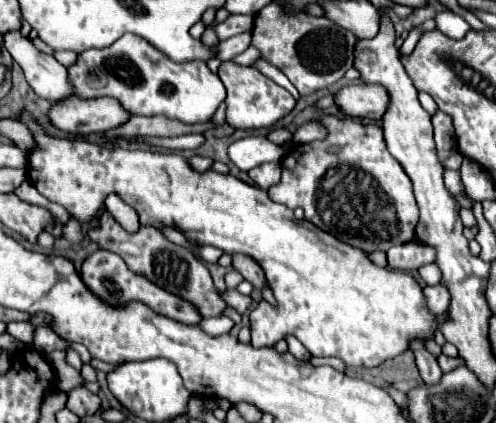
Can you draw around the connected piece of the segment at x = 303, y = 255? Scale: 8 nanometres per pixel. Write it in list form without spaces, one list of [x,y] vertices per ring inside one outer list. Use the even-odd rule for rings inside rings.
[[[21,111],[19,121],[31,131],[35,141],[35,147],[29,151],[29,181],[43,197],[63,205],[79,223],[91,223],[103,209],[107,195],[115,193],[137,211],[141,225],[151,225],[155,229],[173,227],[199,245],[213,245],[229,255],[245,253],[253,257],[263,267],[277,299],[277,305],[263,301],[255,311],[251,311],[253,347],[275,347],[277,341],[287,335],[295,335],[313,357],[339,357],[349,367],[377,367],[387,359],[395,359],[409,351],[411,341],[433,339],[435,331],[449,319],[447,313],[433,315],[427,309],[423,287],[409,273],[377,267],[361,249],[353,249],[351,245],[337,241],[333,235],[317,229],[305,219],[295,219],[293,211],[271,201],[267,191],[233,175],[221,175],[211,169],[197,173],[179,153],[141,149],[129,151],[121,147],[105,149],[81,139],[53,137],[33,119],[29,111]]]

